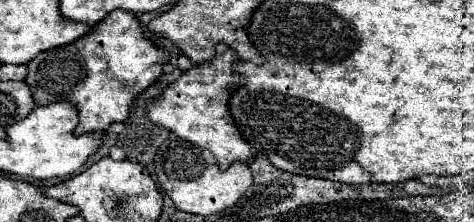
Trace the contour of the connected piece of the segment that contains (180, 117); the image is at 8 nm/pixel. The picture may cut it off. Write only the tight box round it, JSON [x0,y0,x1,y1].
[147,43,255,169]

